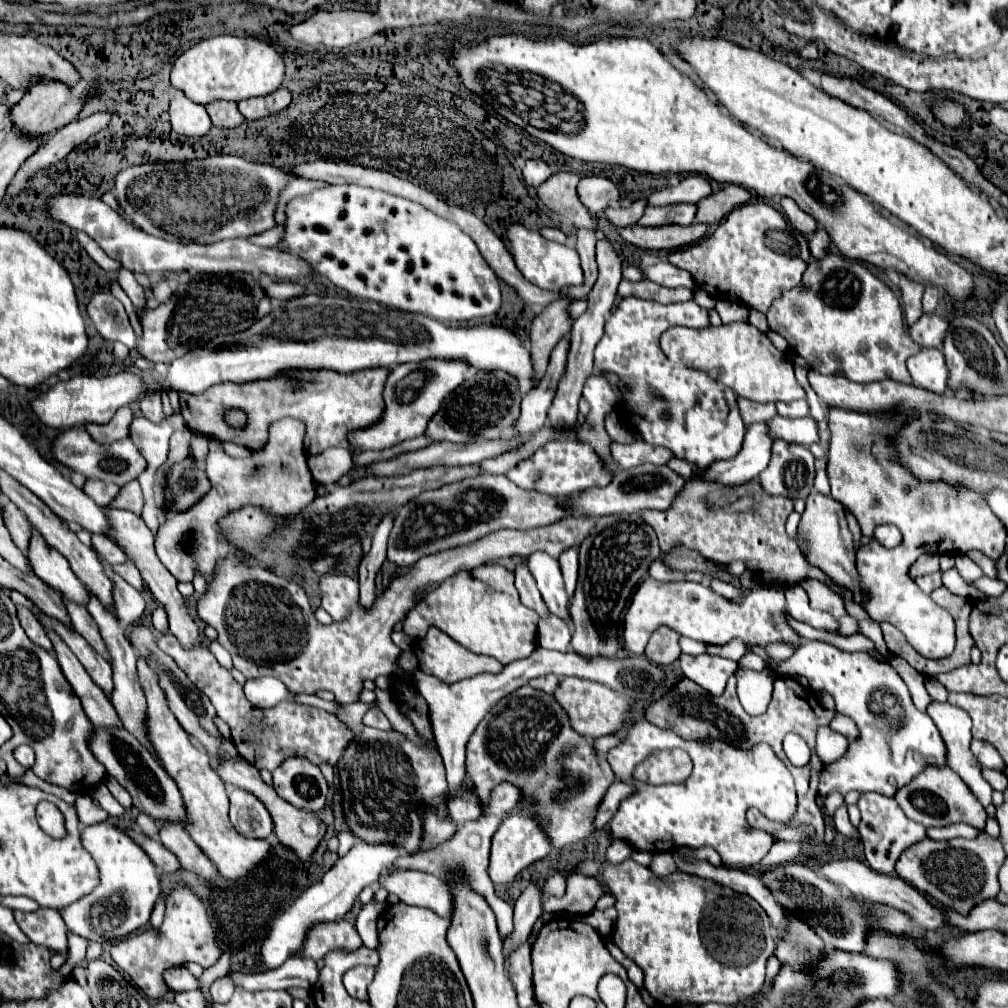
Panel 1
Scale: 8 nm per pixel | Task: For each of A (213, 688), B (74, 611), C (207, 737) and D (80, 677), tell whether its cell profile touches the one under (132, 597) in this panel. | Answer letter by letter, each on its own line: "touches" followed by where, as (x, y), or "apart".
A: apart
B: apart
C: touches (133, 623)
D: apart

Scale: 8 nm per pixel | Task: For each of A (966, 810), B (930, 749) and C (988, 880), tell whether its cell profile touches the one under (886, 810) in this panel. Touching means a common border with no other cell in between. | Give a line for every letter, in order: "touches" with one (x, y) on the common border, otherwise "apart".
A: touches (907, 815)
B: touches (878, 793)
C: touches (902, 852)

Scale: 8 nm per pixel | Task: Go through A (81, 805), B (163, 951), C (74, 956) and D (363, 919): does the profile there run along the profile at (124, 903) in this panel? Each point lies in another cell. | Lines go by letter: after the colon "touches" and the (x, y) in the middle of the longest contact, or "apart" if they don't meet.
A: touches (93, 824)
B: touches (129, 933)
C: touches (78, 935)
D: apart

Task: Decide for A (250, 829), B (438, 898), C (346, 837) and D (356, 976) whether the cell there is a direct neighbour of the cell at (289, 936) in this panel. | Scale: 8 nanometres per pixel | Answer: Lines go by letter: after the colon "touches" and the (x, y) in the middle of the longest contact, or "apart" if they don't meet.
A: apart
B: touches (382, 872)
C: touches (349, 849)
D: apart

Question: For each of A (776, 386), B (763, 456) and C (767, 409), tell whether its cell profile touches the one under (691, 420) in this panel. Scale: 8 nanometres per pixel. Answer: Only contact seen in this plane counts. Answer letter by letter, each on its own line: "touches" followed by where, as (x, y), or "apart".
A: touches (689, 367)
B: touches (729, 458)
C: touches (739, 412)

